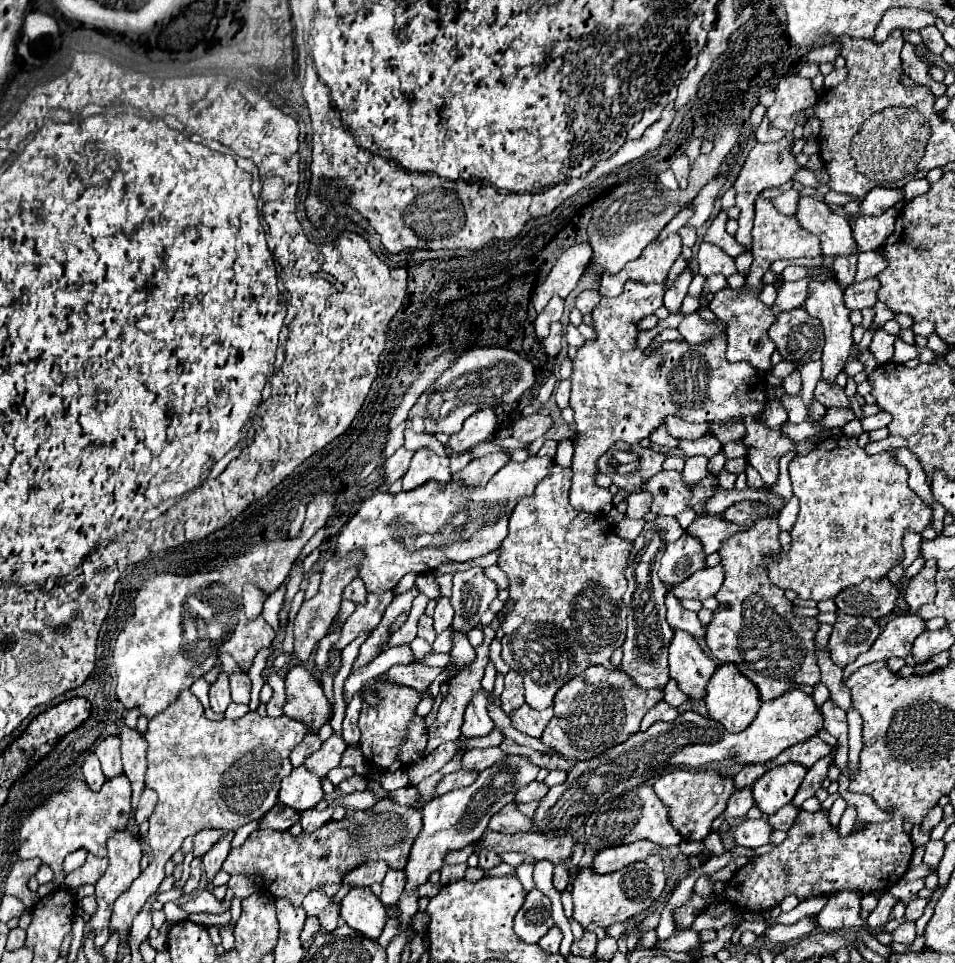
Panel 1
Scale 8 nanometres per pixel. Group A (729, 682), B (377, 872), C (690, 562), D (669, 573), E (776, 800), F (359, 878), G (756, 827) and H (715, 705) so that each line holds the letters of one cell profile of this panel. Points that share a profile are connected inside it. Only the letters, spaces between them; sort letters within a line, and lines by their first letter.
A H
B F
C D
E
G

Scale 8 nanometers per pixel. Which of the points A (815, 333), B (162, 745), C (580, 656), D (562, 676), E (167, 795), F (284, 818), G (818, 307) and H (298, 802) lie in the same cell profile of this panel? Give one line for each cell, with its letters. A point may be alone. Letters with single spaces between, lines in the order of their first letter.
A
B E
C D
F
G
H

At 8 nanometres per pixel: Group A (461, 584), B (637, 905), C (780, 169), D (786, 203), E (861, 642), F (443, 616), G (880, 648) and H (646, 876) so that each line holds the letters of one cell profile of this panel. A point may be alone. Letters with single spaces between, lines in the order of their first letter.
A
B H
C
D
E
F
G

